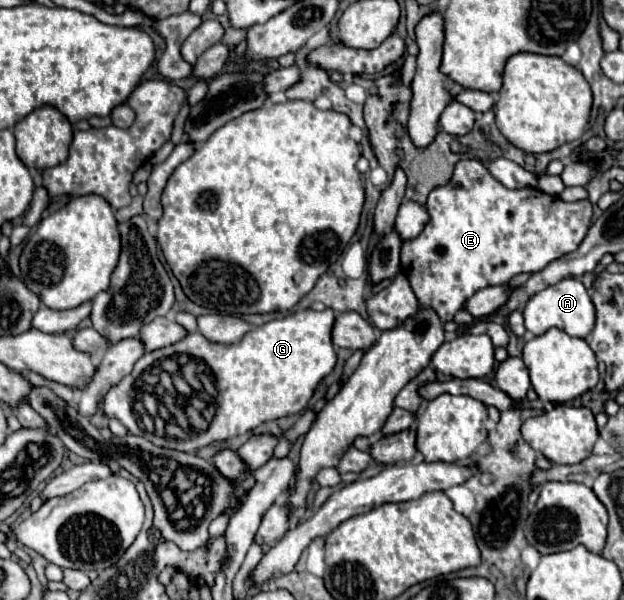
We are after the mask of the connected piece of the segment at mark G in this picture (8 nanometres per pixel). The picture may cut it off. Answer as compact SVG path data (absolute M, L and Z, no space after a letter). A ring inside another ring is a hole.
M296 311L282 319L272 319L252 331L248 331L240 343L226 345L226 343L214 343L208 341L202 333L188 333L182 341L144 353L132 373L128 373L120 383L112 385L110 391L104 395L100 409L108 417L116 417L132 435L140 435L150 439L154 445L168 447L174 451L192 453L208 445L220 445L226 443L232 437L244 435L252 429L256 429L260 423L274 421L288 415L298 415L310 401L316 385L332 371L336 365L336 353L332 347L332 323L334 323L334 311ZM176 351L188 351L190 357L204 361L212 375L214 375L214 387L216 387L216 399L214 397L196 397L190 395L190 405L184 405L186 413L190 415L190 421L186 421L186 429L182 437L158 437L148 435L146 431L140 431L138 420L133 412L132 392L135 381L148 368L164 355L172 357Z

